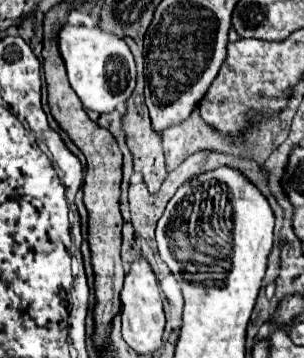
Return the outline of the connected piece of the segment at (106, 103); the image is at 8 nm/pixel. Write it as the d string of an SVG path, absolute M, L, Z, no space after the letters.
M63 26L59 32L59 50L67 66L67 76L71 88L83 102L87 110L95 112L113 112L127 102L135 88L135 60L127 44L101 30L101 28L87 28L87 26Z

